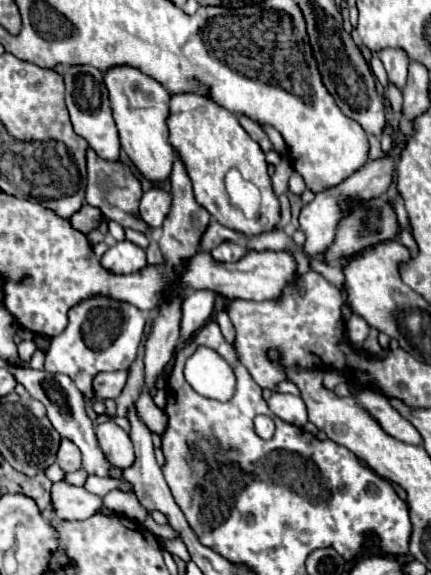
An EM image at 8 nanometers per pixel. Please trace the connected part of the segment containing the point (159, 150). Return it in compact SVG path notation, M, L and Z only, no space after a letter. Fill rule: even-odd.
M112 66L104 72L104 84L114 114L114 122L120 134L120 144L134 162L134 166L152 182L160 182L170 176L174 150L168 142L168 100L170 92L148 74L132 66Z

